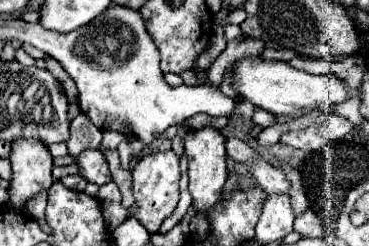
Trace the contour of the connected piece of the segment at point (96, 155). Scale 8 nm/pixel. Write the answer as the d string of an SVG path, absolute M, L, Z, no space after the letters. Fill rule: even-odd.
M86 149L75 157L74 163L79 167L79 175L89 183L103 185L111 181L107 159L99 149Z

